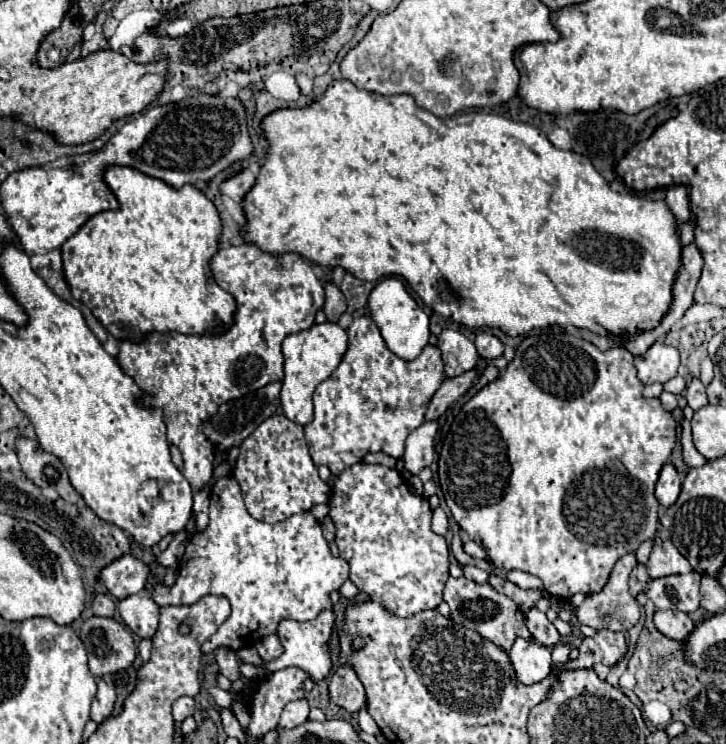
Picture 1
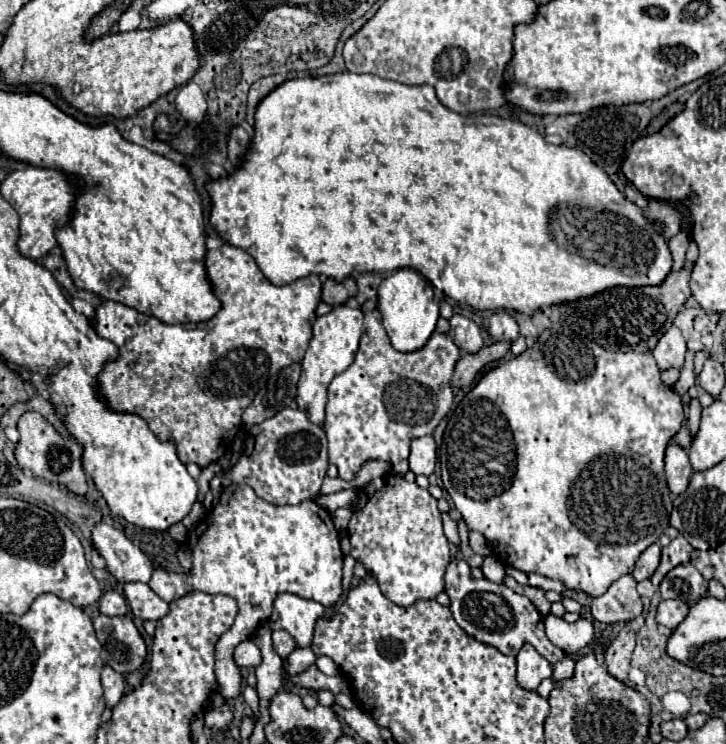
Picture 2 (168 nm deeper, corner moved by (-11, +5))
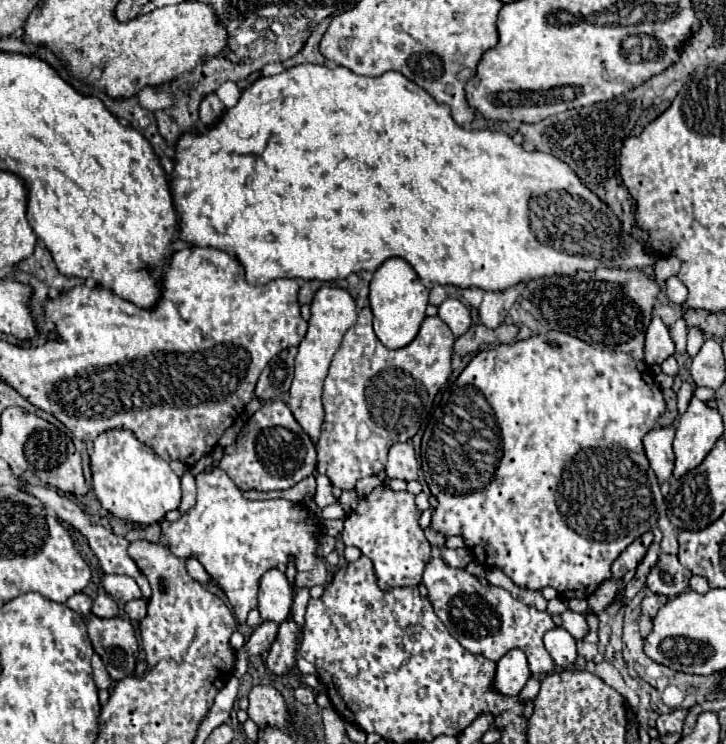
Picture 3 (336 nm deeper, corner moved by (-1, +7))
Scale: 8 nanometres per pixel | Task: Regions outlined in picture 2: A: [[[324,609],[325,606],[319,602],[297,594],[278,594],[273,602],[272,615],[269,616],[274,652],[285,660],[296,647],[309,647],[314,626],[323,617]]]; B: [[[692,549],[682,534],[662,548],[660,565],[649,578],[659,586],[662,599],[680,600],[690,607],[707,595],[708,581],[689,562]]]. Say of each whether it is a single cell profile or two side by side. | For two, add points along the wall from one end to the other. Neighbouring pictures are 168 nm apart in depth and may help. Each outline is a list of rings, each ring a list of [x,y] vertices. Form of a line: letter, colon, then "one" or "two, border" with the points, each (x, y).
A: two, border (272, 630), (277, 628), (283, 629), (295, 641), (297, 646)
B: two, border (688, 562), (675, 565), (661, 579), (659, 585)

